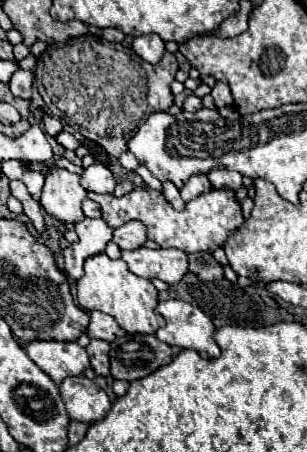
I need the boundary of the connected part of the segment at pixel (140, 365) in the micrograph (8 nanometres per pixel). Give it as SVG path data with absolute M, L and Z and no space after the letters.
M124 335L110 343L110 375L136 381L172 361L170 345L154 335Z

